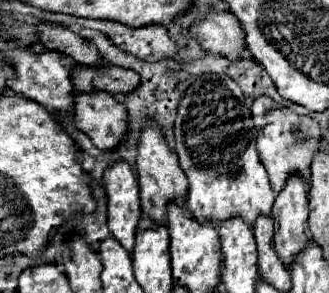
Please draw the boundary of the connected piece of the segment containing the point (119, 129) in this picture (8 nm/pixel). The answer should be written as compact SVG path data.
M107 91L75 93L73 125L91 137L93 145L99 149L115 149L127 131L127 109Z

